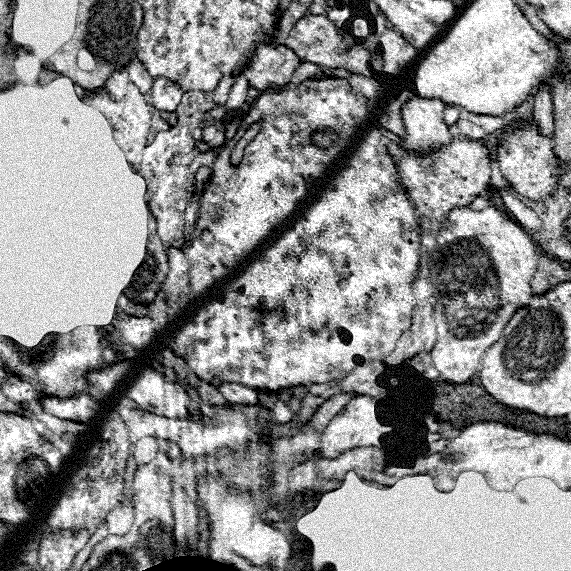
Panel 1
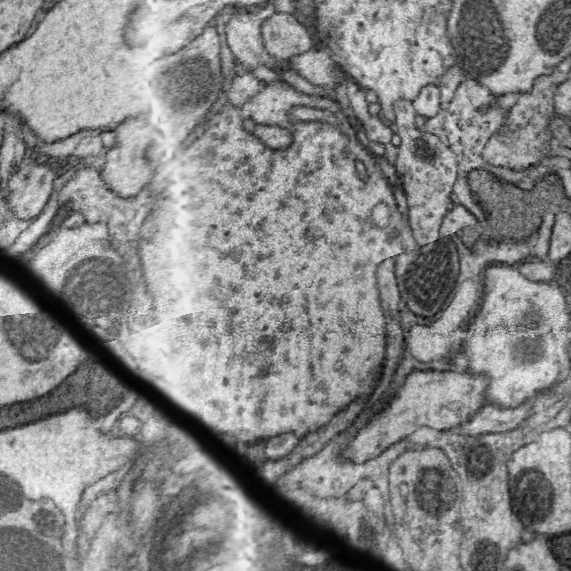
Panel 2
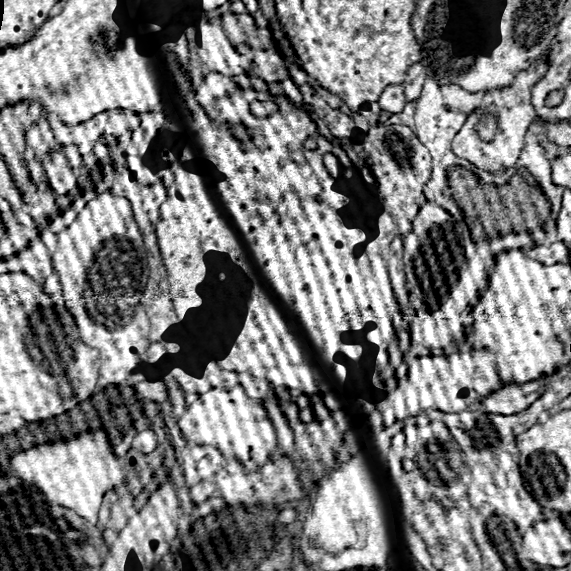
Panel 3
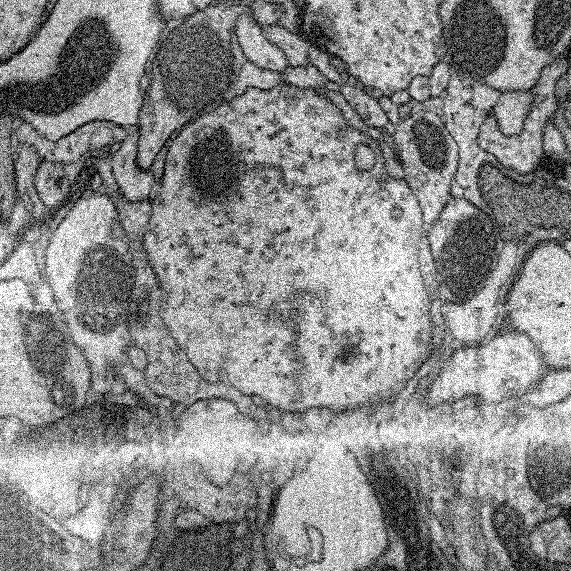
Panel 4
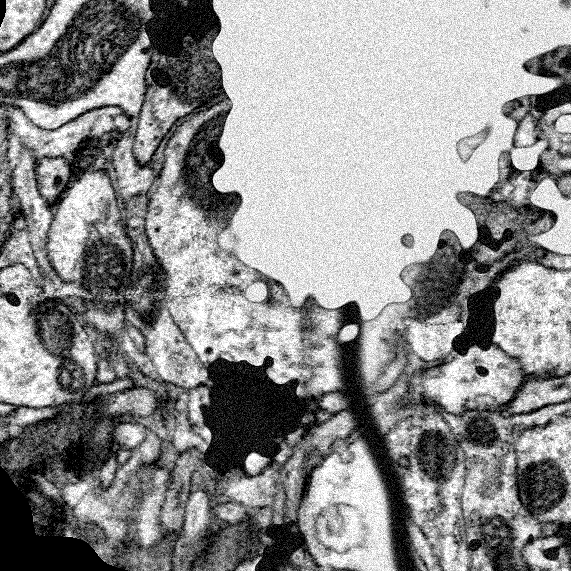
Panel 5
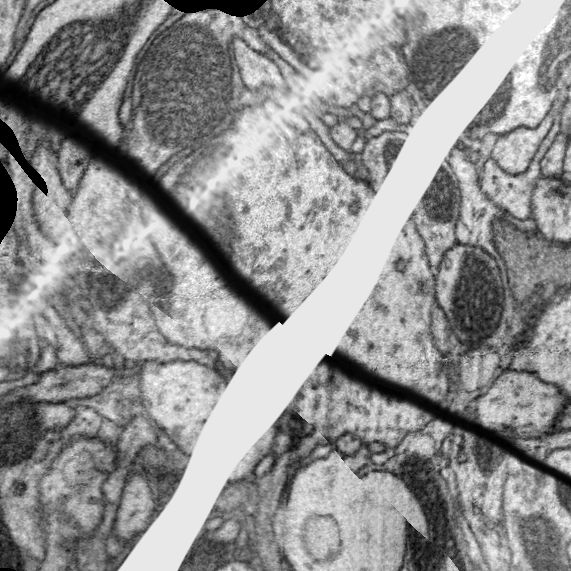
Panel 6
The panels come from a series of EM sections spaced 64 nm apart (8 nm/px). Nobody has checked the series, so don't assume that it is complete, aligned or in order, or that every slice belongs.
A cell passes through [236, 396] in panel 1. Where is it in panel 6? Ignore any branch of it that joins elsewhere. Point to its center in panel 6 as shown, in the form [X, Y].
[348, 444]

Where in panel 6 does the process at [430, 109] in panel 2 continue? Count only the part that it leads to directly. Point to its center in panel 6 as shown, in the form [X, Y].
[380, 107]

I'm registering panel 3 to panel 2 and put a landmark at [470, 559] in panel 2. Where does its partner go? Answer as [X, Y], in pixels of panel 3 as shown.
[484, 533]

